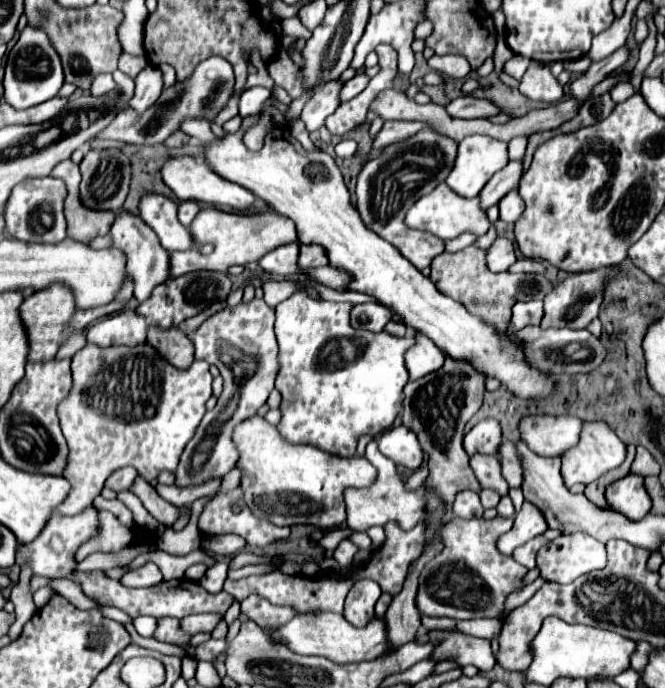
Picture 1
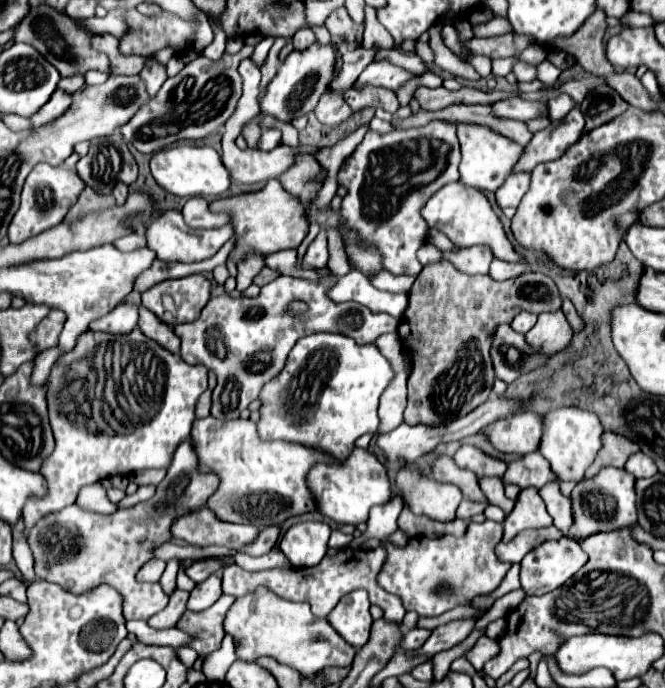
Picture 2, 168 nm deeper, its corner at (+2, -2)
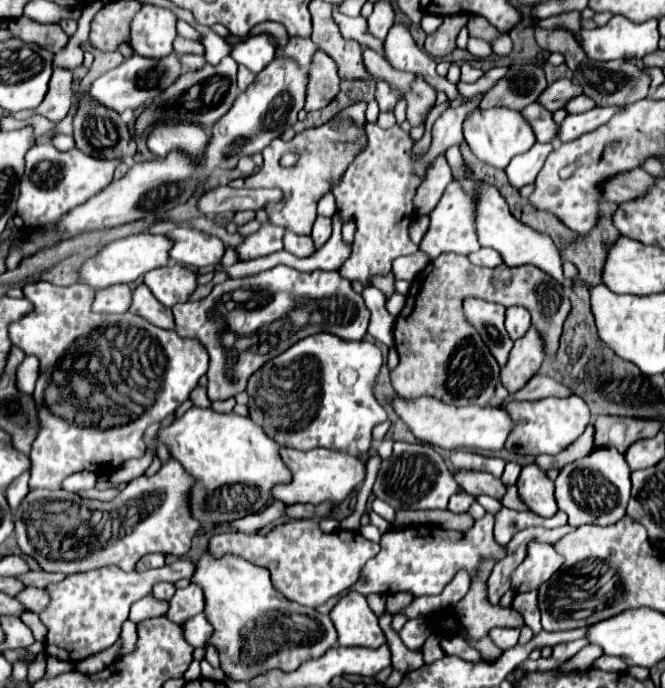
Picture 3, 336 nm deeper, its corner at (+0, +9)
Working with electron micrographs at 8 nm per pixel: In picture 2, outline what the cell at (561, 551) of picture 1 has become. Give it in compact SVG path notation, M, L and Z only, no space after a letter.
M561 537L557 541L545 541L539 547L531 549L521 561L521 589L527 595L545 595L557 587L561 587L567 579L571 579L583 565L587 563L587 553L579 543Z

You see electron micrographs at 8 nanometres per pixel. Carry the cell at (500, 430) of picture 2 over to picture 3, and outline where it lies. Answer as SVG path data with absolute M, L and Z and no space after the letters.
M403 398L393 402L397 414L401 420L411 428L411 432L429 444L437 444L445 450L457 450L457 448L483 448L483 450L501 450L515 426L521 424L521 420L513 420L507 408L497 406L463 406L463 408L449 408L449 404L441 404L433 398L417 398L413 402L407 402Z

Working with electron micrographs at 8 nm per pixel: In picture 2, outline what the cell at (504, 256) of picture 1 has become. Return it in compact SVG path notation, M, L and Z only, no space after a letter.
M455 245L453 251L443 251L443 259L451 261L457 271L475 275L475 273L489 271L489 263L493 261L493 255L487 247L459 247L459 245Z

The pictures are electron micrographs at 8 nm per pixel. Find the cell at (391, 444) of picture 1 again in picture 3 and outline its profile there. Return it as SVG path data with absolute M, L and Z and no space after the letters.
M533 376L521 390L517 390L517 392L511 392L507 398L505 398L505 402L503 402L503 406L507 406L509 402L513 402L513 400L541 400L541 398L547 398L547 396L559 396L559 398L563 398L563 396L569 396L571 392L563 386L563 384L557 384L553 378L549 378L549 376Z

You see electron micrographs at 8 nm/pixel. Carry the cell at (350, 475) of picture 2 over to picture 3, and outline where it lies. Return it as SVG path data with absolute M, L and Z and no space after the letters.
M283 448L283 460L289 464L293 472L291 484L277 486L273 488L273 496L285 504L321 504L321 502L331 502L339 506L349 498L349 494L363 484L365 480L365 462L357 456L349 456L347 452L339 450L325 450L325 448L313 448L313 450L295 450L295 448Z

